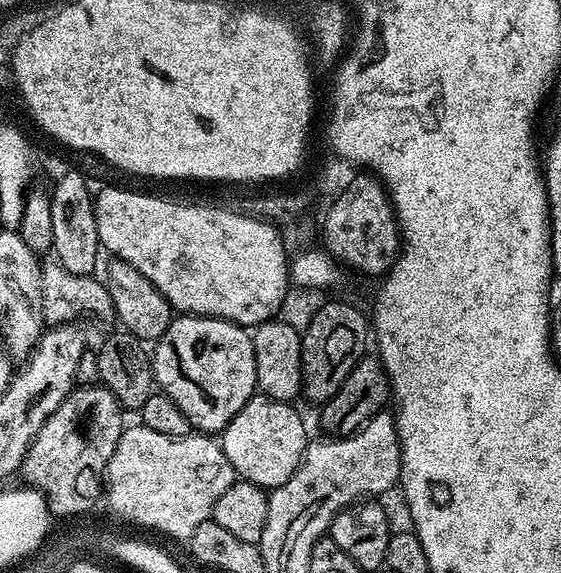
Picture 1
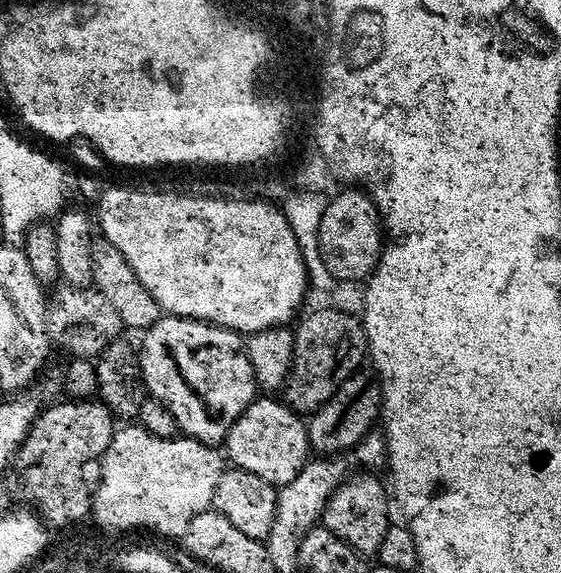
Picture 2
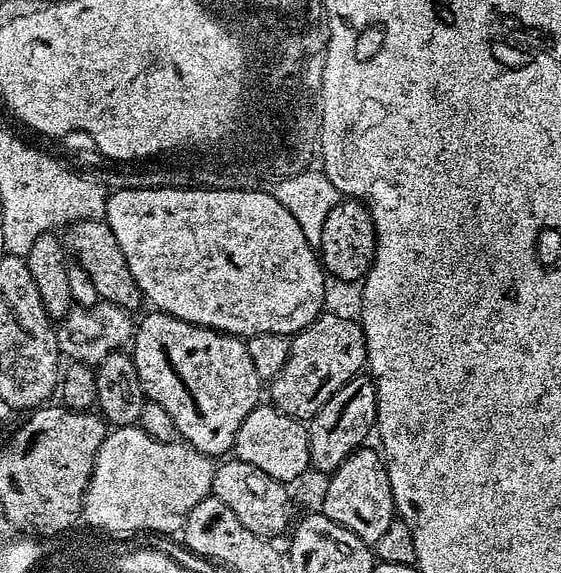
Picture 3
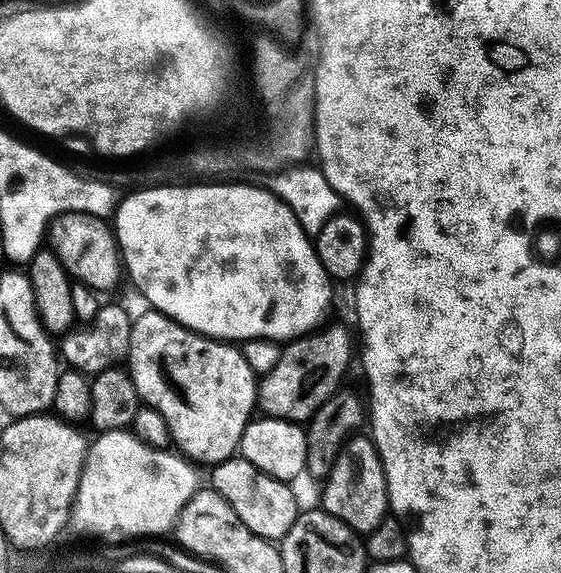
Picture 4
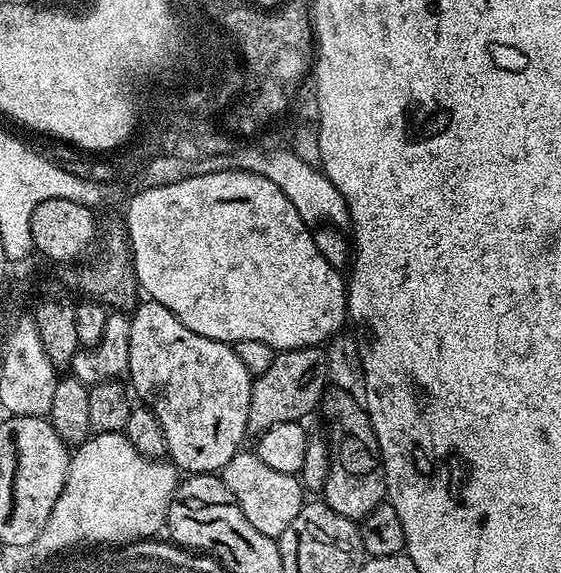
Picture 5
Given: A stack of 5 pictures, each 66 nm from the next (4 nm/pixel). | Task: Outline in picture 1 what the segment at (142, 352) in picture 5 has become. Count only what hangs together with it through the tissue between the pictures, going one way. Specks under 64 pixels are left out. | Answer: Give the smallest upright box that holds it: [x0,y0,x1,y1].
[150,315,257,433]

